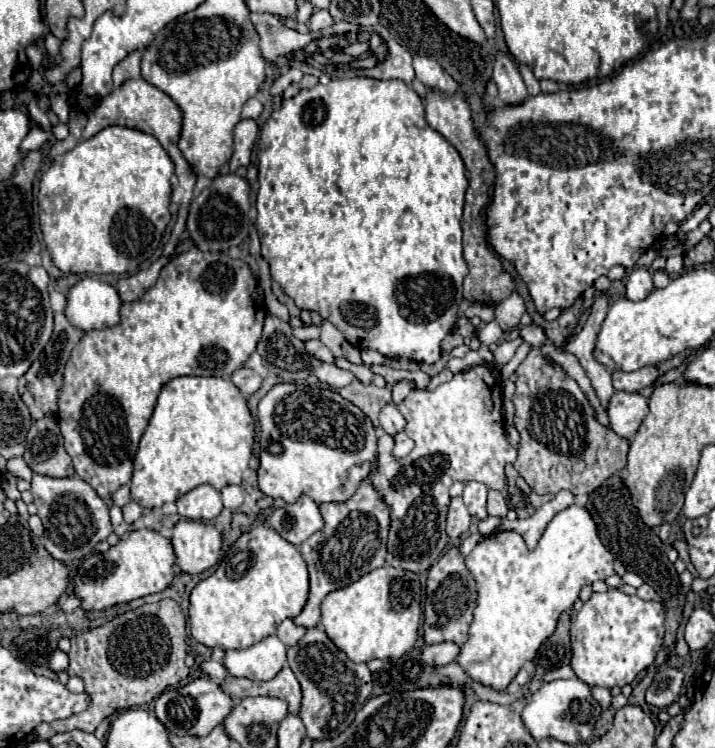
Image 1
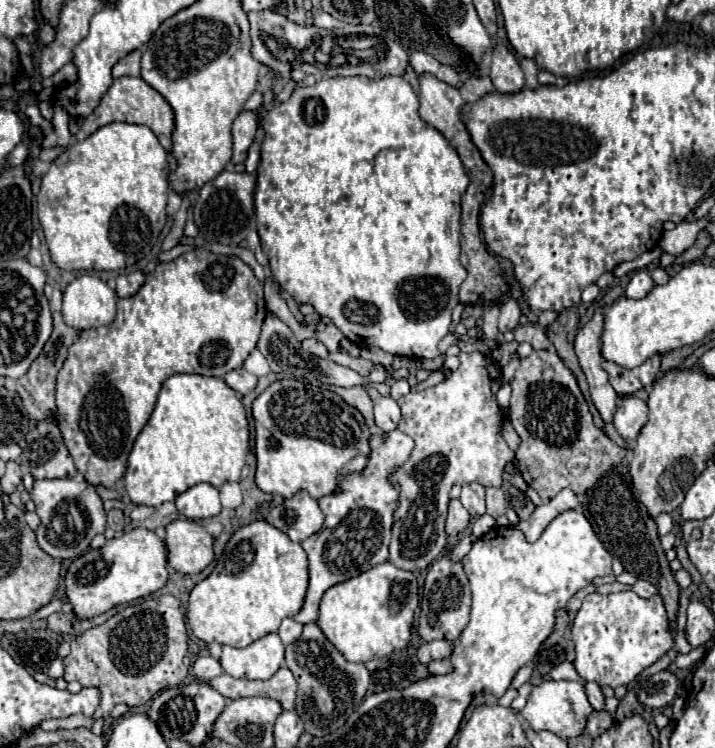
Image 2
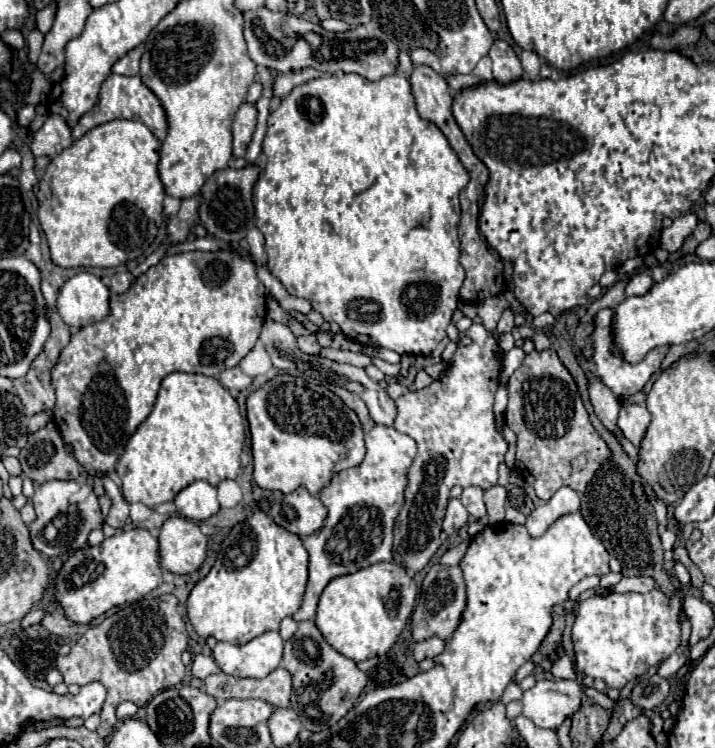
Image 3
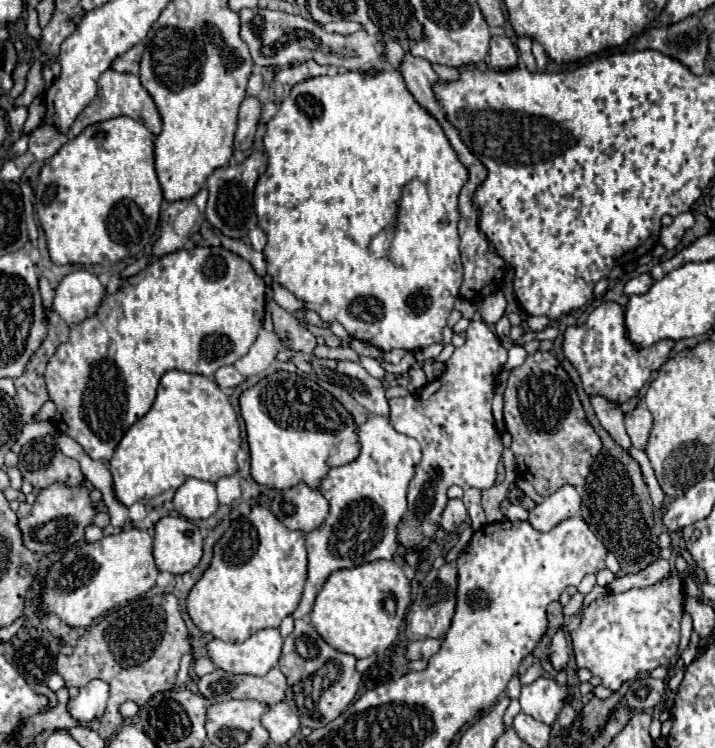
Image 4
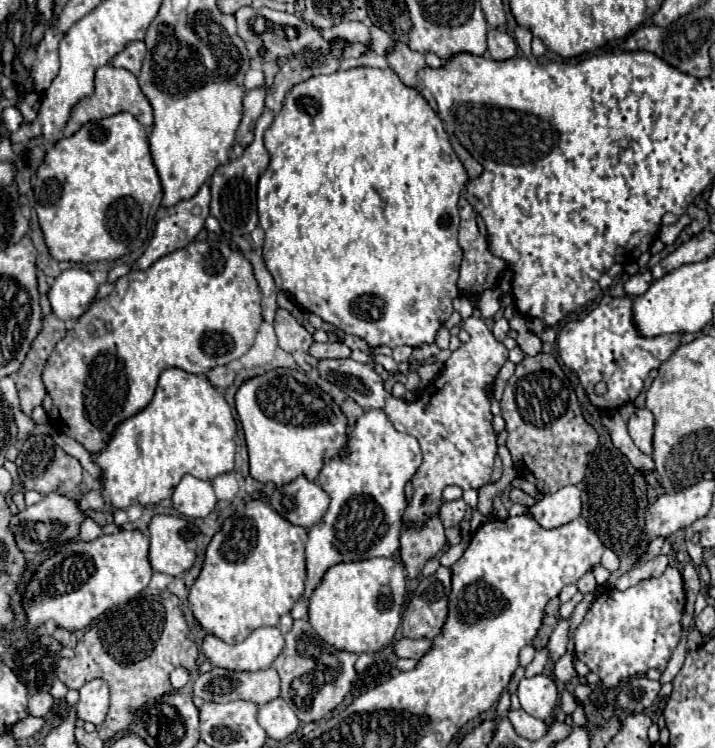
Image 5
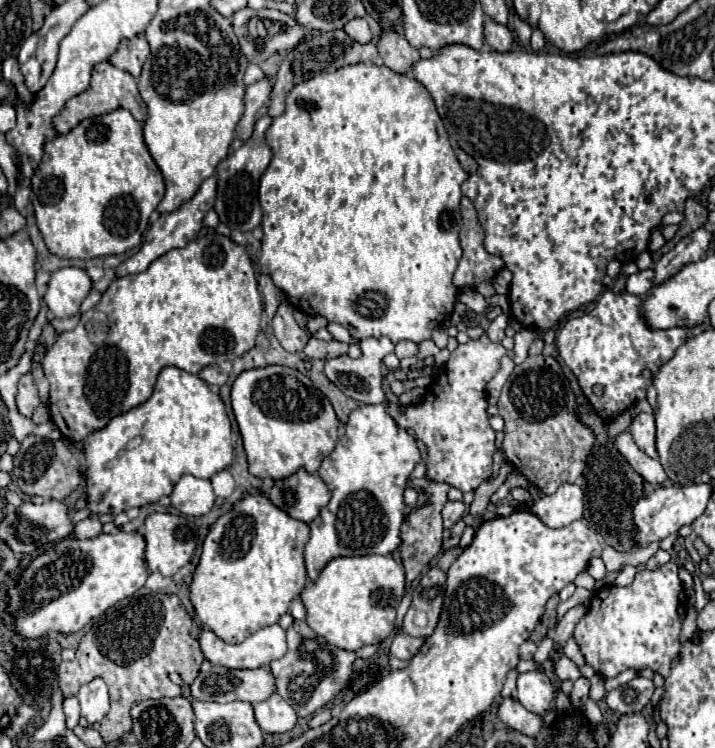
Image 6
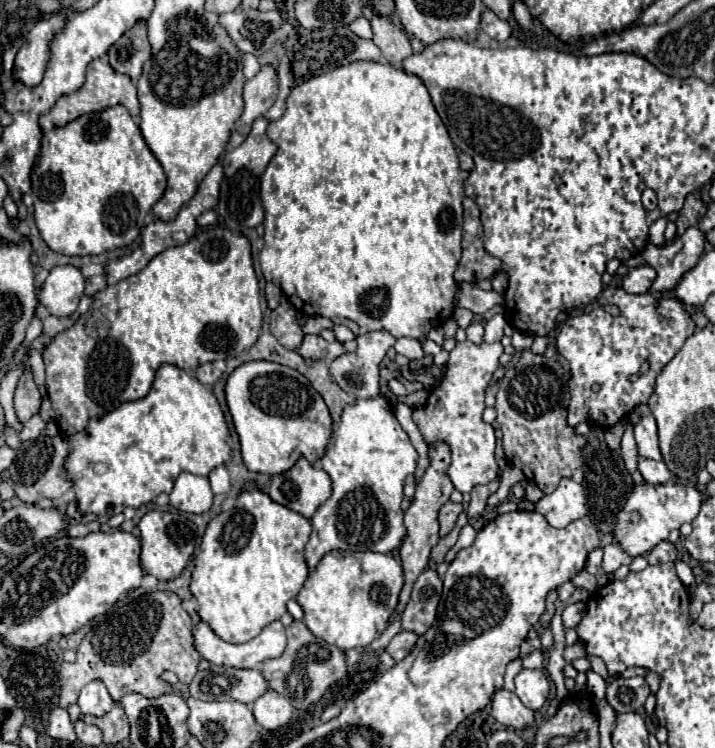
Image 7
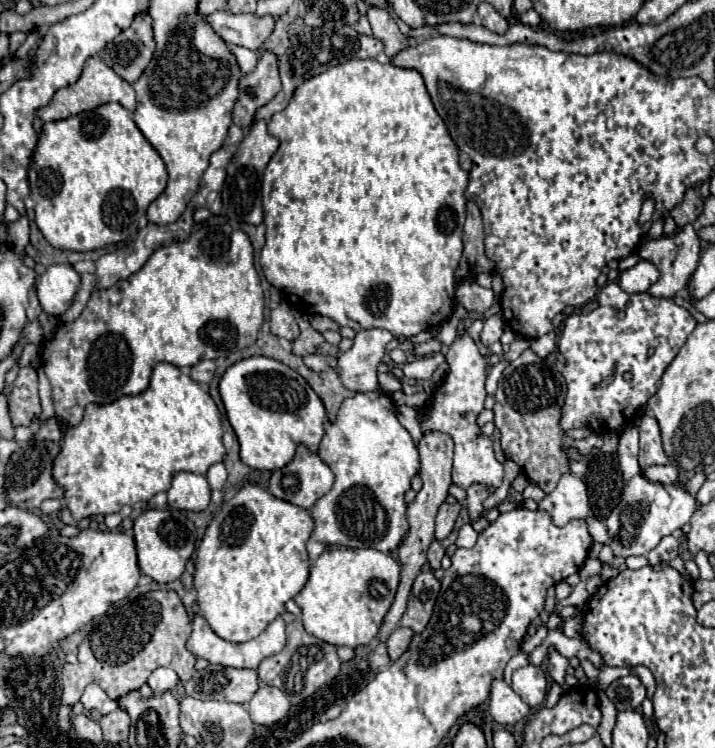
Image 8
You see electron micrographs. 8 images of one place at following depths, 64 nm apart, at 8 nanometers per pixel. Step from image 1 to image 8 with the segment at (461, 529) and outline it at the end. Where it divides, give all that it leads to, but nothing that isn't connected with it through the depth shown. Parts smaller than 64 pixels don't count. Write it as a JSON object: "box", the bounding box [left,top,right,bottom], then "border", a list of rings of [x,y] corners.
{"box":[436,504,460,540],"border":[[[442,504],[440,510],[438,510],[438,516],[436,516],[436,538],[438,540],[444,540],[452,528],[454,528],[454,522],[460,514],[460,504]]]}

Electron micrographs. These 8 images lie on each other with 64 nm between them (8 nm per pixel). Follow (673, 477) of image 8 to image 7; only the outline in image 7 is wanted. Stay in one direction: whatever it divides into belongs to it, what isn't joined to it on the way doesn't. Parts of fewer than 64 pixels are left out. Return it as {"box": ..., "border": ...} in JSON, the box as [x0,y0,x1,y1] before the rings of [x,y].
{"box":[638,458,672,484],"border":[[[638,458],[638,472],[648,484],[666,484],[672,478],[672,472],[664,462],[654,462],[646,458]]]}

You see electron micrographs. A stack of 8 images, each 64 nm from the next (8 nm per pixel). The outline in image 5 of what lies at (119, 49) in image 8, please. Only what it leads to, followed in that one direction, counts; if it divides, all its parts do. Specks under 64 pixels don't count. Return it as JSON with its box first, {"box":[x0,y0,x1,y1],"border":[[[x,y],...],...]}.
{"box":[112,40,146,76],"border":[[[136,40],[132,44],[128,44],[128,48],[124,48],[120,54],[116,54],[112,58],[112,66],[116,68],[126,68],[130,70],[134,76],[140,74],[140,68],[142,68],[142,60],[146,56],[146,46],[142,40]]]}

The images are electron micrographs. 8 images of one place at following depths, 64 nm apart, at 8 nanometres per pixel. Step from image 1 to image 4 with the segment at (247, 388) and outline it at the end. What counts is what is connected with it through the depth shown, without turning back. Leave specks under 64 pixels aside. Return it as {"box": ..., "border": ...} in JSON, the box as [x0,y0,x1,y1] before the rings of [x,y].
{"box":[214,366,244,390],"border":[[[222,366],[214,372],[214,380],[222,390],[230,390],[230,388],[238,386],[244,380],[244,376],[234,366]]]}

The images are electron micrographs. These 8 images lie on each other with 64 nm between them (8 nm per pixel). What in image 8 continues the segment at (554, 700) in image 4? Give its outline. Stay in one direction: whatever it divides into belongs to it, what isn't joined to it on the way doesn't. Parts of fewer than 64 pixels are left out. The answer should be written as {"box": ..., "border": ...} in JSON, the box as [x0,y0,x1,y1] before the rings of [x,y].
{"box":[512,666,548,708],"border":[[[524,666],[512,674],[512,690],[532,708],[540,706],[548,692],[546,674],[540,666]]]}

